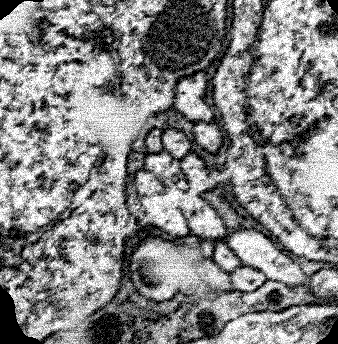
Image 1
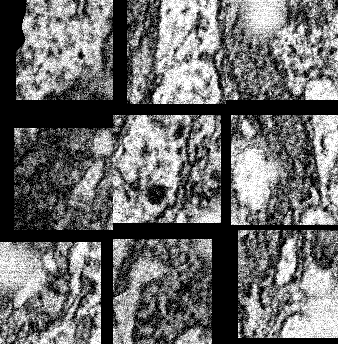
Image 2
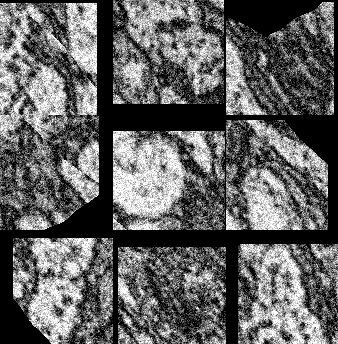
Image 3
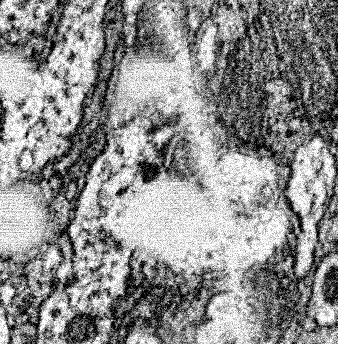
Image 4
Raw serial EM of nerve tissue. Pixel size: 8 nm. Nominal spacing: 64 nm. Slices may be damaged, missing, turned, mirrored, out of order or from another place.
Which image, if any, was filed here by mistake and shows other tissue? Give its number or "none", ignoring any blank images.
1

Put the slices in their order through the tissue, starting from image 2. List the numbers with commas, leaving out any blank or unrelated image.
2, 4, 3

